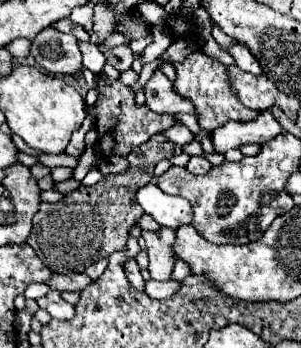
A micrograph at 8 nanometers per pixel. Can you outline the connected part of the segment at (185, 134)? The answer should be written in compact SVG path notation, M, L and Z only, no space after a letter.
M174 124L168 130L162 130L162 134L168 140L172 140L174 144L180 144L180 146L184 146L184 144L188 144L188 142L194 140L194 134L186 126L182 126L182 124Z

